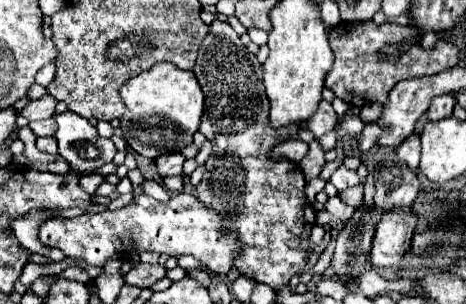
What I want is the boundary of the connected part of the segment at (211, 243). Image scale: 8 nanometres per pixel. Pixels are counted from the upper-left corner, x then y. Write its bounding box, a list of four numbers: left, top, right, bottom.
[39,191,243,275]

